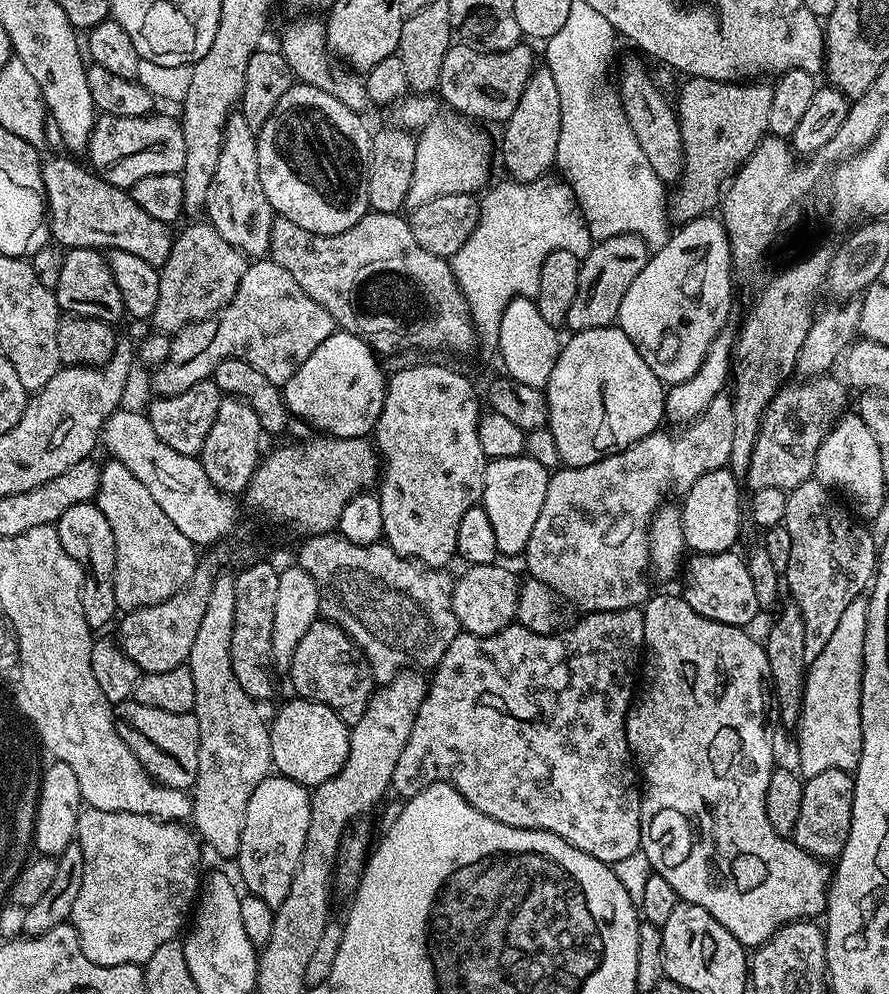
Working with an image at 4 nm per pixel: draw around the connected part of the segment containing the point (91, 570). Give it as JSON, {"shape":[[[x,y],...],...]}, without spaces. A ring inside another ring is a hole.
{"shape":[[[95,502],[70,506],[66,514],[55,523],[58,538],[62,542],[62,550],[77,560],[84,570],[84,585],[80,587],[82,594],[82,614],[89,628],[99,630],[118,616],[116,599],[114,598],[114,566],[116,551],[114,550],[114,534],[110,530],[110,522],[106,522],[106,514]]]}

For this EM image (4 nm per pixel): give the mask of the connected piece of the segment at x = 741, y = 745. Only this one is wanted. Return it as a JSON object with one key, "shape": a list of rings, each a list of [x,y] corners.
{"shape":[[[656,594],[649,595],[646,603],[642,608],[644,614],[644,647],[642,649],[642,679],[638,684],[638,691],[635,693],[632,701],[632,707],[628,709],[628,717],[626,718],[626,738],[628,739],[628,747],[635,759],[638,761],[638,772],[642,777],[642,795],[640,798],[640,850],[644,851],[649,859],[649,866],[651,871],[657,876],[666,878],[666,882],[670,882],[670,886],[674,886],[677,897],[683,903],[697,904],[702,906],[702,910],[706,910],[714,917],[719,924],[726,926],[726,930],[730,930],[730,934],[734,934],[734,938],[738,938],[738,942],[743,944],[745,949],[755,950],[761,944],[766,943],[769,938],[781,928],[783,924],[792,924],[796,920],[805,918],[816,918],[827,909],[828,906],[828,886],[830,883],[830,868],[823,860],[819,860],[817,856],[811,856],[806,850],[802,850],[795,844],[792,839],[787,836],[780,836],[772,826],[766,816],[766,802],[762,795],[762,786],[767,784],[774,769],[774,762],[772,762],[772,740],[768,737],[768,708],[770,712],[770,700],[764,697],[764,688],[766,692],[766,681],[769,679],[768,675],[768,659],[764,653],[764,645],[759,639],[755,640],[754,637],[748,633],[744,628],[735,628],[734,626],[726,626],[722,622],[714,622],[710,618],[702,618],[702,614],[698,614],[694,610],[690,610],[690,606],[685,602],[683,595],[676,594],[676,596],[656,596]]]}

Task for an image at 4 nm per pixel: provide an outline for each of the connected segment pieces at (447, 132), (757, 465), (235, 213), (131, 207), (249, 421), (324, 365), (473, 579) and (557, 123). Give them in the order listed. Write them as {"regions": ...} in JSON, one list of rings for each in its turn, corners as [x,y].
{"regions":[[[[438,114],[426,127],[419,129],[414,154],[414,176],[410,178],[405,209],[417,208],[446,194],[476,194],[489,183],[488,171],[492,168],[491,138],[480,129],[483,127],[479,123],[459,114],[447,115]]],[[[821,374],[800,378],[778,390],[770,406],[766,406],[766,414],[758,430],[758,440],[754,442],[754,456],[750,458],[746,477],[749,489],[774,486],[791,490],[813,479],[818,446],[822,446],[828,429],[833,427],[834,417],[847,409],[844,407],[850,395],[845,381],[840,378],[835,380],[834,377],[832,374]]],[[[239,110],[233,111],[224,127],[222,138],[222,154],[218,154],[218,166],[214,170],[214,182],[210,182],[210,194],[206,205],[206,220],[230,242],[239,252],[249,258],[264,258],[268,256],[270,246],[270,226],[274,213],[270,202],[266,202],[266,194],[262,190],[262,182],[258,182],[258,154],[256,153],[256,132],[246,126],[246,118]]],[[[64,156],[45,159],[42,164],[46,219],[51,239],[65,249],[126,250],[126,254],[138,254],[142,262],[160,269],[166,258],[170,258],[173,229],[158,222],[158,218],[150,218],[150,214],[146,214],[146,210],[134,202],[131,191],[116,188],[83,163],[80,165],[76,161],[79,159]]],[[[235,398],[221,399],[218,415],[214,417],[214,426],[210,426],[210,434],[206,434],[206,442],[198,457],[202,470],[206,470],[206,478],[210,478],[218,490],[229,494],[243,493],[262,459],[260,436],[262,437],[262,429],[258,414],[250,410],[247,402]]],[[[337,330],[294,370],[292,377],[282,386],[284,405],[293,417],[305,420],[317,433],[338,438],[368,438],[373,435],[378,414],[382,414],[382,402],[386,391],[386,372],[380,369],[377,353],[362,338],[343,330]]],[[[503,563],[495,564],[474,564],[465,567],[461,576],[455,577],[452,586],[452,609],[456,615],[457,622],[461,629],[475,636],[493,636],[501,632],[507,624],[513,623],[516,619],[516,607],[518,606],[518,594],[520,593],[520,580],[508,568],[503,568]]],[[[545,66],[535,69],[522,90],[522,98],[518,98],[518,106],[514,106],[514,114],[503,125],[504,128],[504,168],[509,172],[511,179],[516,182],[531,182],[545,179],[553,171],[558,149],[558,134],[561,129],[561,101],[558,98],[557,85],[553,75]]]]}

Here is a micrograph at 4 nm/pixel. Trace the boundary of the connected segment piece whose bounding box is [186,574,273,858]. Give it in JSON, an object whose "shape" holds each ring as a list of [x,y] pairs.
{"shape":[[[217,575],[186,665],[194,677],[194,713],[201,735],[191,819],[196,822],[194,828],[199,839],[205,845],[208,843],[218,855],[228,858],[240,853],[242,826],[246,822],[250,794],[254,794],[254,790],[258,790],[258,782],[273,771],[269,721],[266,716],[264,720],[263,714],[256,709],[259,708],[257,701],[249,698],[246,690],[238,686],[238,678],[234,678],[234,666],[230,662],[235,585],[235,575]]]}

